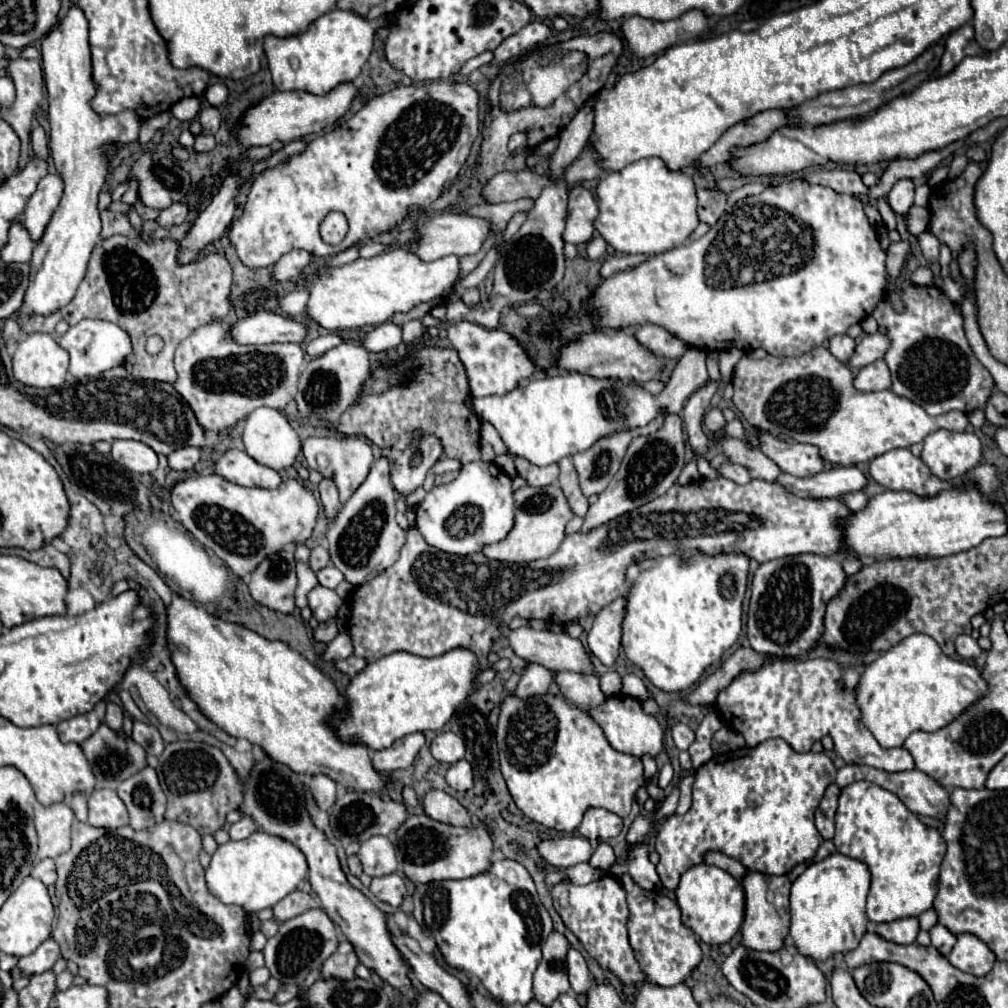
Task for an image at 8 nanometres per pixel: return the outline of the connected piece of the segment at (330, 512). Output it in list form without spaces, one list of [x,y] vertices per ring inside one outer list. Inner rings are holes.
[[[322,477],[322,481],[318,483],[318,493],[320,493],[322,505],[324,505],[324,513],[326,513],[326,517],[328,517],[328,519],[334,519],[336,513],[338,513],[338,509],[340,509],[336,483],[334,483],[332,479]]]

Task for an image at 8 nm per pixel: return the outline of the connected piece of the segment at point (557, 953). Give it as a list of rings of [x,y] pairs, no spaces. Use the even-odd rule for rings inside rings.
[[[552,931],[542,947],[542,961],[534,973],[534,997],[550,1005],[560,993],[570,991],[568,973],[564,965],[564,953],[568,941],[558,931]]]

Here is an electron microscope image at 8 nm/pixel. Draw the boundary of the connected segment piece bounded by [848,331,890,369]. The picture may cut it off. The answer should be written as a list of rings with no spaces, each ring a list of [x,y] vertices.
[[[882,331],[874,333],[874,335],[868,335],[868,337],[862,337],[856,345],[856,353],[852,355],[850,359],[850,367],[852,369],[860,369],[860,367],[866,367],[878,359],[882,359],[886,355],[890,347],[890,337]]]

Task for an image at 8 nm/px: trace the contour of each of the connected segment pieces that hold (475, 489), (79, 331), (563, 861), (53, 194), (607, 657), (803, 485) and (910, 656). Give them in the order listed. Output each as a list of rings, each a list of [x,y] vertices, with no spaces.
[[[486,461],[462,465],[454,481],[436,485],[416,505],[416,527],[424,541],[444,553],[468,555],[478,547],[502,541],[512,529],[512,521],[512,481],[496,463]]]
[[[84,319],[78,325],[70,327],[58,339],[58,345],[70,353],[70,373],[74,377],[96,375],[96,373],[108,371],[112,367],[118,367],[124,363],[124,359],[132,351],[128,333],[124,333],[118,325],[114,325],[110,321],[92,321],[92,319]]]
[[[572,835],[572,837],[560,837],[560,839],[544,839],[538,843],[538,853],[544,861],[548,861],[554,867],[566,869],[576,863],[588,861],[594,853],[594,847],[588,839]]]
[[[48,175],[40,179],[40,185],[36,193],[30,197],[24,209],[24,229],[28,231],[30,239],[36,243],[44,235],[44,229],[56,211],[56,205],[60,203],[60,193],[64,185],[60,185],[60,177]]]
[[[624,599],[612,601],[598,615],[588,633],[588,647],[606,667],[612,667],[620,653],[620,621],[624,619]]]
[[[836,467],[820,473],[820,477],[806,477],[806,479],[784,473],[784,477],[780,477],[778,483],[798,497],[840,499],[842,495],[864,491],[868,479],[858,467]]]
[[[914,633],[912,637],[906,637],[904,641],[900,641],[900,645],[894,645],[892,649],[882,653],[874,663],[866,667],[856,687],[856,701],[862,711],[864,725],[872,731],[880,747],[890,749],[890,747],[902,747],[906,737],[914,731],[934,733],[946,727],[986,693],[988,693],[988,683],[982,677],[978,667],[944,655],[932,637],[924,633]]]

